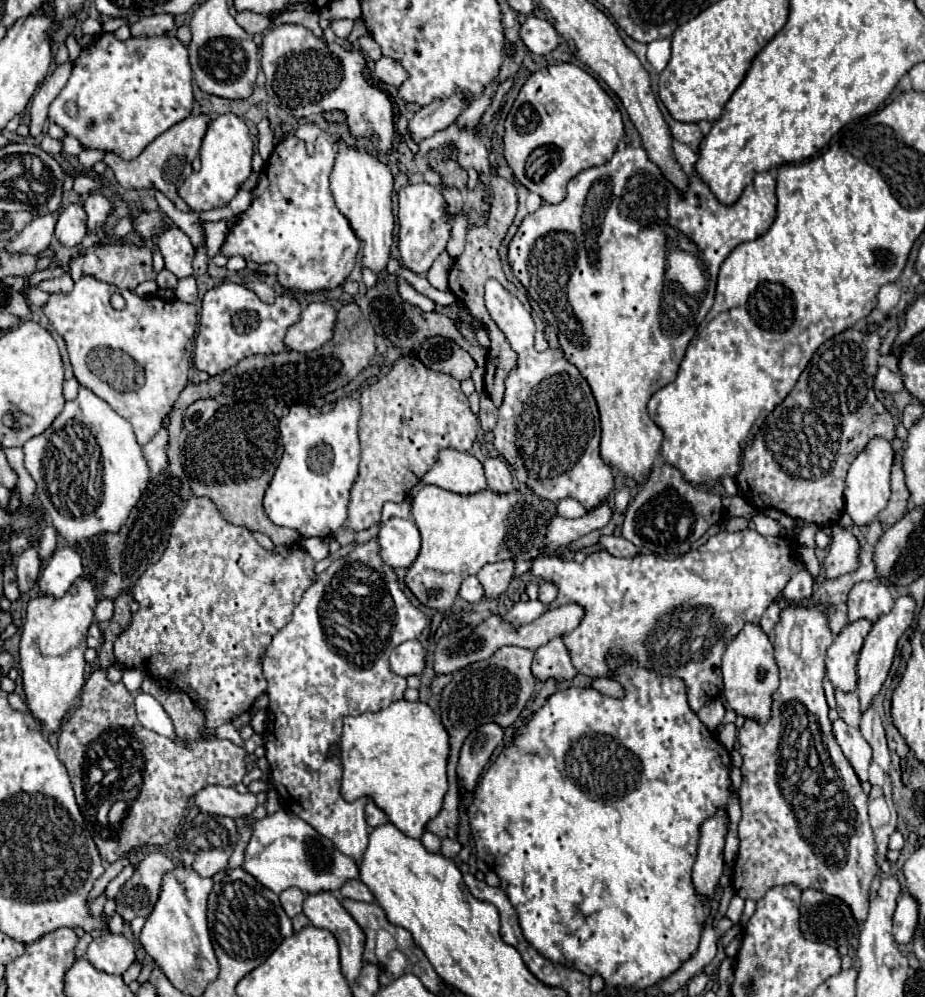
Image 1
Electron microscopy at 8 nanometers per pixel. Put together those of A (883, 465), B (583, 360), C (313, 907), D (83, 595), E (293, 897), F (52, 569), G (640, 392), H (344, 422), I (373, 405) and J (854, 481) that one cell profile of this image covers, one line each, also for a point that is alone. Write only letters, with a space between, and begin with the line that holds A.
A J
B G
C
D
E
F
H
I

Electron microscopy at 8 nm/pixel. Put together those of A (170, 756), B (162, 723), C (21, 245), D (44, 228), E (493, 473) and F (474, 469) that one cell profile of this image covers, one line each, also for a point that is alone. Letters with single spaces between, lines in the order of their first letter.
A
B
C D
E
F

